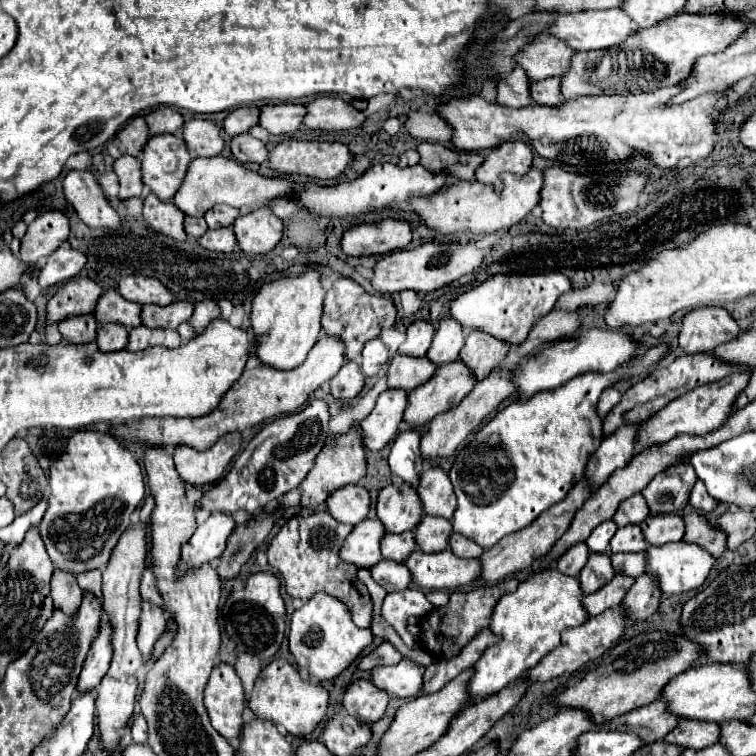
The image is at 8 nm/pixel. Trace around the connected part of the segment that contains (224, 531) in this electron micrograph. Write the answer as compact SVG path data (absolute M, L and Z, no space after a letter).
M210 514L204 524L196 528L192 538L182 546L182 568L200 566L222 556L226 538L236 522L230 514Z

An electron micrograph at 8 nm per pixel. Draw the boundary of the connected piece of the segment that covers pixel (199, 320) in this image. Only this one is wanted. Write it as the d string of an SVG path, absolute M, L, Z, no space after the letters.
M202 300L196 304L196 310L194 310L190 322L196 328L196 332L202 332L208 326L208 322L218 316L220 316L220 306L214 300Z

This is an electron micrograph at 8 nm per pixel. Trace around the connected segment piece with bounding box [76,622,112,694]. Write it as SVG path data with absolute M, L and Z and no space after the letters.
M104 622L100 626L98 636L92 642L92 648L90 648L88 656L86 656L86 662L84 662L84 668L80 672L76 690L82 692L82 694L86 690L94 690L100 684L100 680L104 678L104 674L106 674L106 670L110 666L110 660L112 660L112 650L110 650L110 624Z

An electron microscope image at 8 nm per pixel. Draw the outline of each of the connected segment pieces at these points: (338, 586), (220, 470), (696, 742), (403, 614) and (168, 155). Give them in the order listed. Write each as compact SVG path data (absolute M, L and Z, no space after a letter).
M318 510L312 514L294 514L270 540L266 556L270 566L276 568L276 572L282 576L286 592L292 598L308 600L316 592L326 592L330 596L336 596L340 602L346 602L356 626L368 628L372 618L372 598L366 586L358 582L356 568L338 558L338 550L350 530L350 524L336 522L326 510Z
M226 434L210 450L194 450L190 446L178 446L174 462L180 478L192 486L206 486L216 482L228 468L230 460L242 446L242 434Z
M680 720L678 726L666 734L664 742L682 746L682 748L706 748L718 742L720 726L714 722L694 722L694 720Z
M418 588L386 594L382 602L382 618L397 631L404 644L410 648L418 648L418 638L406 630L407 619L410 616L420 618L422 614L430 614L430 610L434 610L434 606L428 602L426 594Z
M180 134L150 136L142 148L142 182L168 202L180 188L190 160Z

